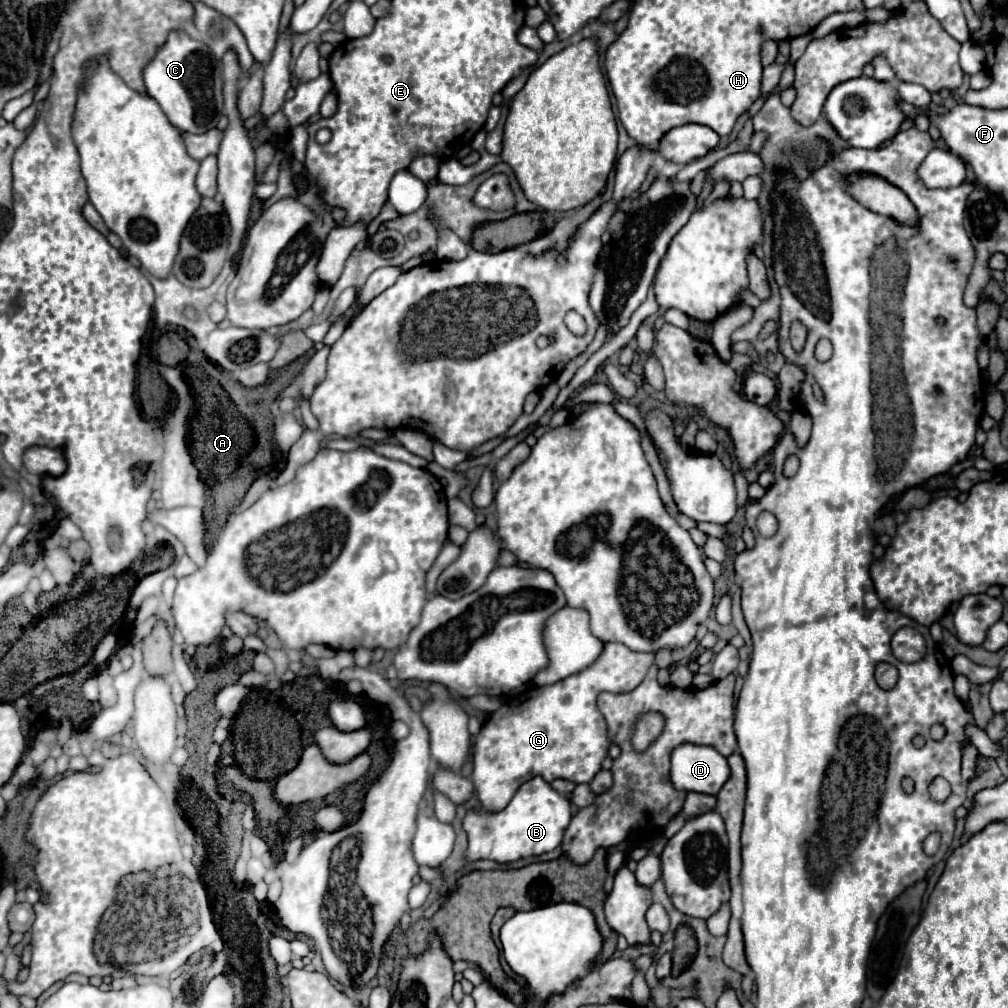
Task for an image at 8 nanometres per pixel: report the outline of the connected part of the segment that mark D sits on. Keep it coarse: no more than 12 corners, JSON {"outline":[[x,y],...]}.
{"outline":[[706,745],[672,751],[678,791],[716,795],[730,775],[726,757]]}

